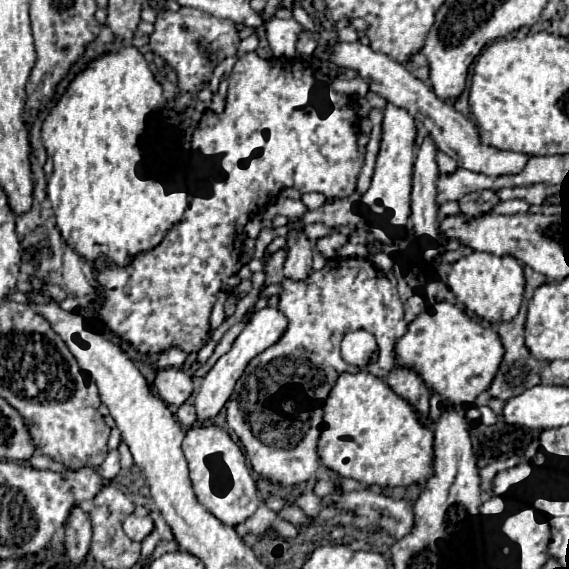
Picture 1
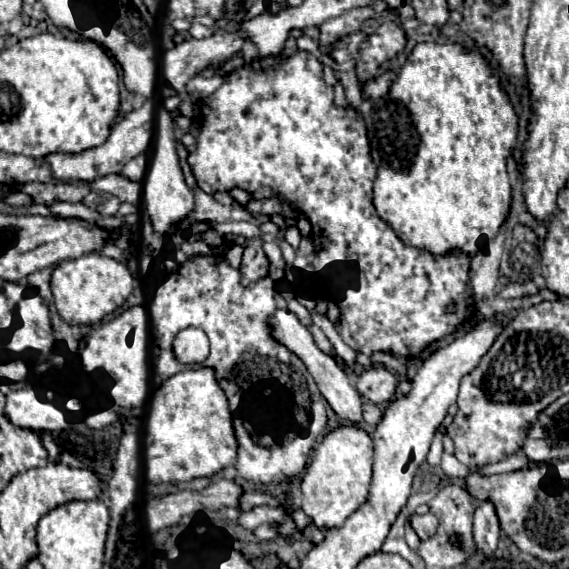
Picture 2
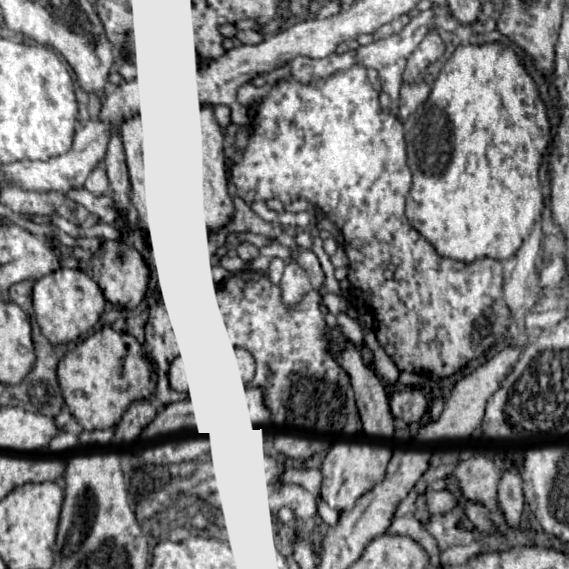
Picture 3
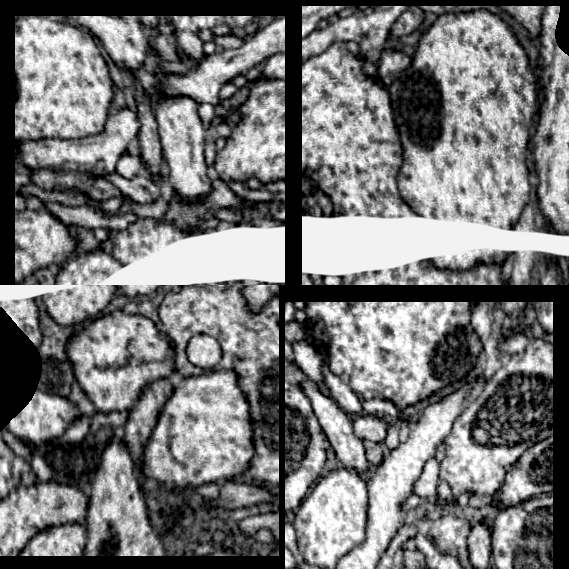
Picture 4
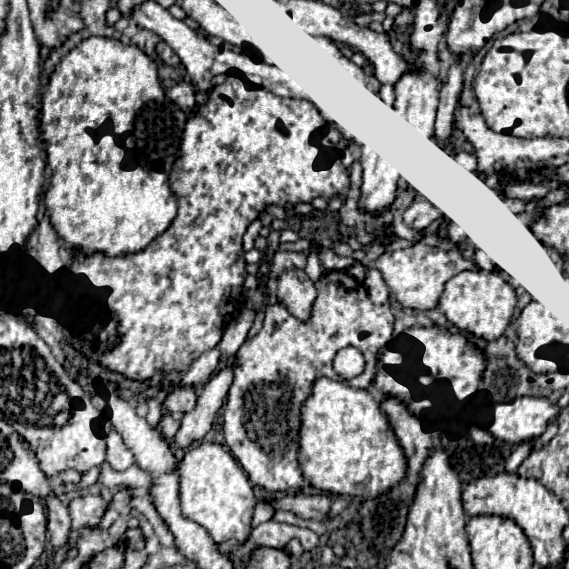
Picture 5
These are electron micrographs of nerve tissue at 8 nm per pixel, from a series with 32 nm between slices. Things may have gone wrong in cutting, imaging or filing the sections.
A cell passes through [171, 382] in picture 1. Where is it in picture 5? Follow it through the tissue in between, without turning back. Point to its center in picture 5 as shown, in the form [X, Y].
[181, 400]

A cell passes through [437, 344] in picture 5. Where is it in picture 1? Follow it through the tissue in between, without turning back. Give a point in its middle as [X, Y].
[456, 358]

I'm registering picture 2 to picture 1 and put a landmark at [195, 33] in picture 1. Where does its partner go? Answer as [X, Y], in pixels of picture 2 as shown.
[360, 31]

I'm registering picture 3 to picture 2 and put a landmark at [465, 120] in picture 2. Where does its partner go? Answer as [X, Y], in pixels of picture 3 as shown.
[500, 128]

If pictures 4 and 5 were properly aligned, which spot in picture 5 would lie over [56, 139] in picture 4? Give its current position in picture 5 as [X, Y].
[533, 138]

